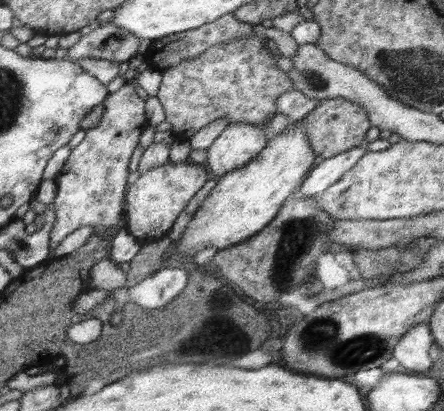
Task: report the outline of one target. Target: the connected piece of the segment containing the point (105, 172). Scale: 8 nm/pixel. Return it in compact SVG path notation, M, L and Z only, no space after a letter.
M131 84L110 93L104 101L103 119L86 131L85 137L71 150L68 160L56 175L57 193L53 200L56 221L51 230L48 259L55 256L56 247L62 239L81 226L121 226L125 196L130 185L126 181L130 174L130 157L139 145L139 136L147 124L145 101Z

